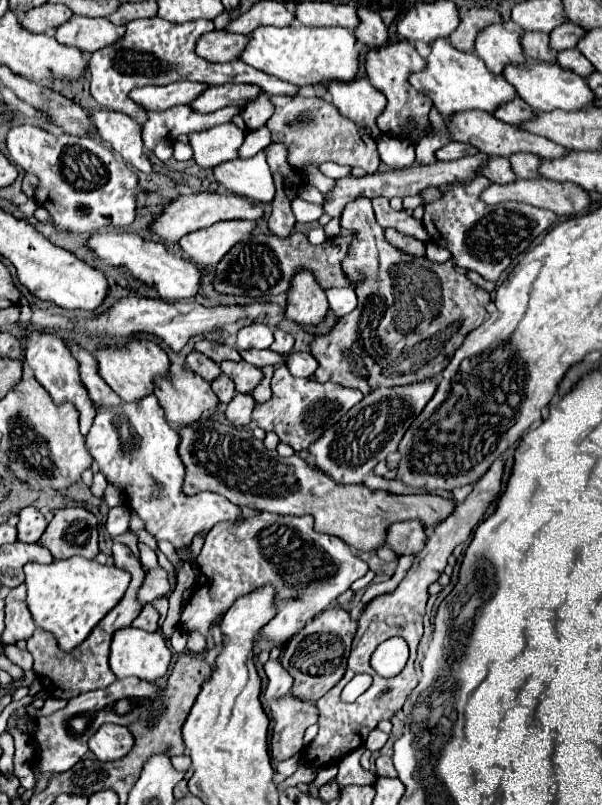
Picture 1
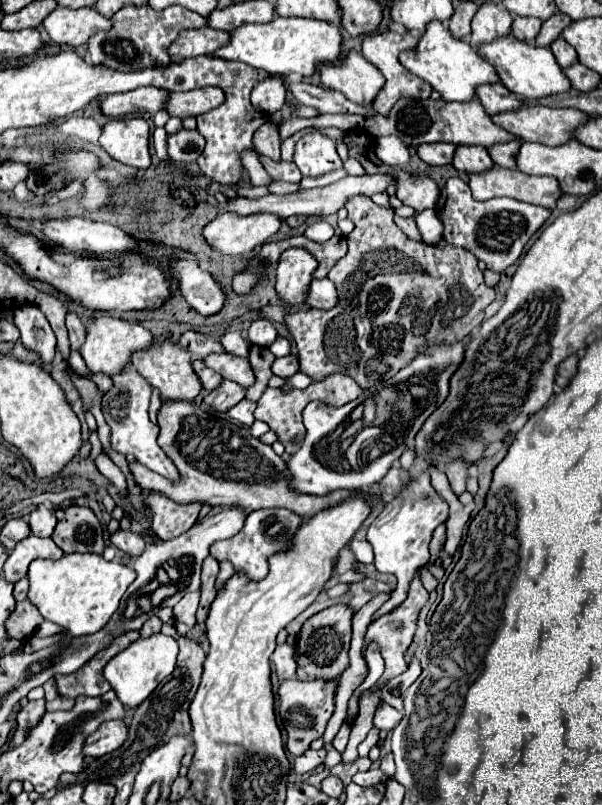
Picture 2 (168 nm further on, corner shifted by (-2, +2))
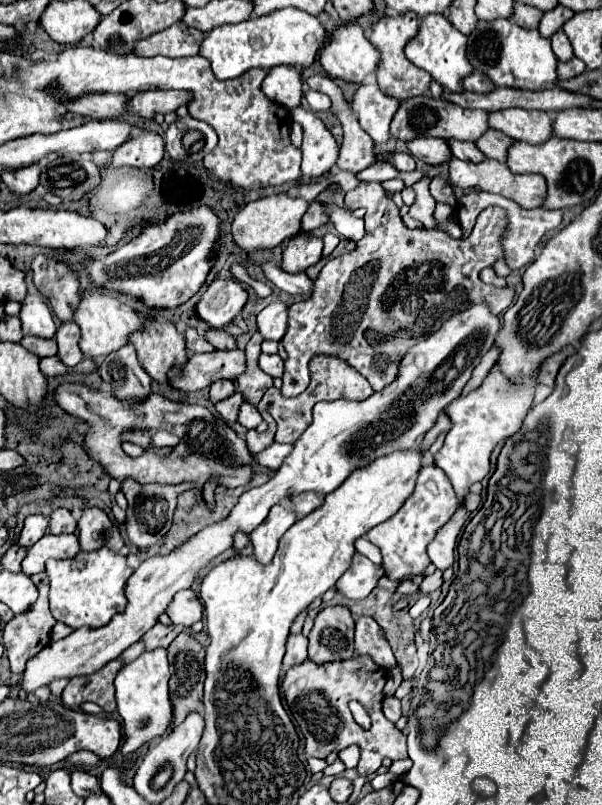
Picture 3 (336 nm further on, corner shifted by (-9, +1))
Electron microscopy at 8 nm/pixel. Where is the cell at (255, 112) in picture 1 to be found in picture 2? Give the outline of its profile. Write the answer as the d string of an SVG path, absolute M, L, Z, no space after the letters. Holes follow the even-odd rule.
M278 77L268 81L258 81L256 87L252 89L252 105L264 115L276 113L278 109L282 109L284 103L286 103L286 87Z

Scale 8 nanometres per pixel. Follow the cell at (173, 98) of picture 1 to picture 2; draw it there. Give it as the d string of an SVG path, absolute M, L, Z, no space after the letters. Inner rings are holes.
M138 87L128 93L112 93L106 99L102 97L100 109L104 115L144 115L160 111L170 97L170 91L158 87Z

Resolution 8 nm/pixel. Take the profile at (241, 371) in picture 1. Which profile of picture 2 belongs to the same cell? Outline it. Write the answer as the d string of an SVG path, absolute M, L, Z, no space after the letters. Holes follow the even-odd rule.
M220 353L220 355L208 355L204 359L210 369L220 373L224 379L236 381L242 389L248 389L254 383L254 371L248 363L248 359L236 357L232 353Z

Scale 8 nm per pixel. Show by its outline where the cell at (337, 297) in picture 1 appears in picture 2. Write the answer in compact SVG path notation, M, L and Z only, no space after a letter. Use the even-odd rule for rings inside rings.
M328 277L326 279L314 279L310 285L308 297L310 297L308 305L314 309L332 309L340 303L340 293Z

